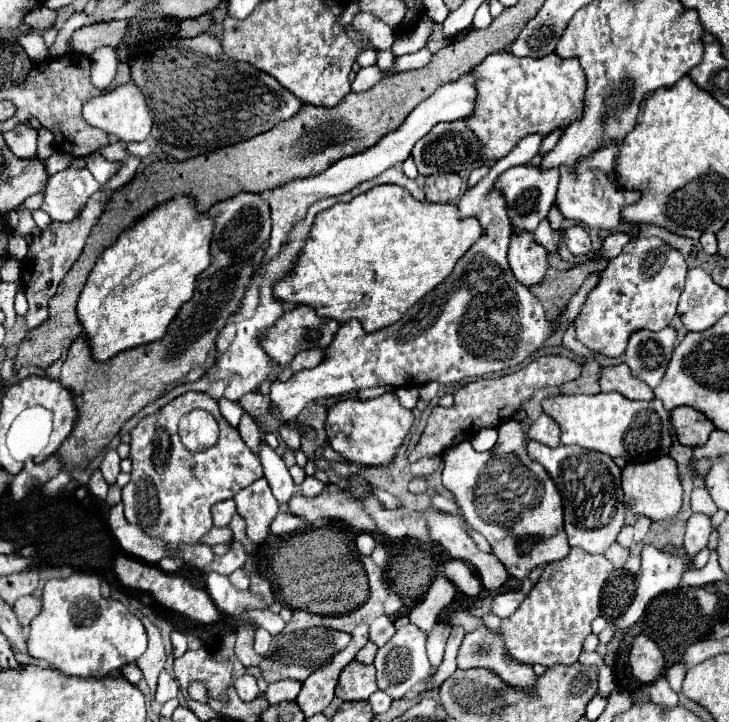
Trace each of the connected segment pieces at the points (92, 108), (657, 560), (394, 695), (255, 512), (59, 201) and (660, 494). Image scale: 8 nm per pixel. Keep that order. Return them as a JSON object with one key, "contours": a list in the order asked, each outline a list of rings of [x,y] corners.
{"contours":[[[[134,82],[122,84],[110,92],[104,92],[84,104],[84,120],[90,126],[104,130],[106,134],[114,134],[120,142],[142,142],[148,138],[152,128],[152,118],[146,106],[144,94],[138,90]]],[[[644,546],[642,550],[642,574],[638,578],[636,598],[628,606],[628,610],[616,620],[616,628],[626,630],[636,624],[644,614],[646,604],[658,596],[660,592],[674,590],[680,586],[684,572],[690,570],[690,560],[680,554],[660,552],[652,546]]],[[[408,624],[404,628],[400,628],[394,638],[382,646],[376,654],[374,666],[376,666],[376,682],[378,688],[382,692],[386,692],[392,700],[400,700],[412,686],[416,686],[418,682],[428,680],[434,674],[434,668],[428,662],[425,647],[426,634],[422,634],[422,630],[414,624]]],[[[266,478],[256,480],[238,496],[234,496],[238,504],[238,514],[246,520],[246,534],[250,540],[262,544],[268,538],[268,526],[272,518],[278,514],[278,502],[266,482]]],[[[66,168],[48,178],[42,210],[58,222],[68,222],[78,216],[88,198],[100,190],[100,184],[86,168]]],[[[660,456],[648,462],[628,462],[622,468],[622,490],[626,508],[634,514],[648,516],[650,520],[668,520],[676,516],[682,506],[682,484],[676,462],[670,456]]]]}

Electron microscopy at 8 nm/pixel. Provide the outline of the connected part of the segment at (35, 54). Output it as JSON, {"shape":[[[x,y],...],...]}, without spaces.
{"shape":[[[28,32],[24,36],[18,36],[16,42],[26,50],[26,54],[30,56],[32,62],[42,62],[48,56],[48,48],[44,44],[44,38],[36,32]]]}

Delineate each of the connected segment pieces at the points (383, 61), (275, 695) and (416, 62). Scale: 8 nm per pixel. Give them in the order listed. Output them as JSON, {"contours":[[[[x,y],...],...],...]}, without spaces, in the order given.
{"contours":[[[[386,50],[386,52],[378,52],[378,62],[376,66],[380,66],[380,70],[384,72],[384,76],[392,76],[394,74],[394,60],[396,56],[392,54],[392,50]]],[[[278,680],[278,682],[268,684],[264,698],[268,700],[268,704],[278,704],[282,700],[296,700],[300,688],[302,688],[302,684],[298,684],[294,680]]],[[[422,48],[422,50],[414,52],[414,54],[400,56],[400,58],[396,60],[396,72],[398,72],[398,70],[408,70],[408,68],[422,68],[422,66],[426,66],[430,60],[432,60],[430,48]]]]}

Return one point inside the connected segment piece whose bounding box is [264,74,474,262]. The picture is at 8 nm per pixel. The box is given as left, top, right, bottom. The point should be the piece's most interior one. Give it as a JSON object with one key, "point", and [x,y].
{"point":[453,101]}

